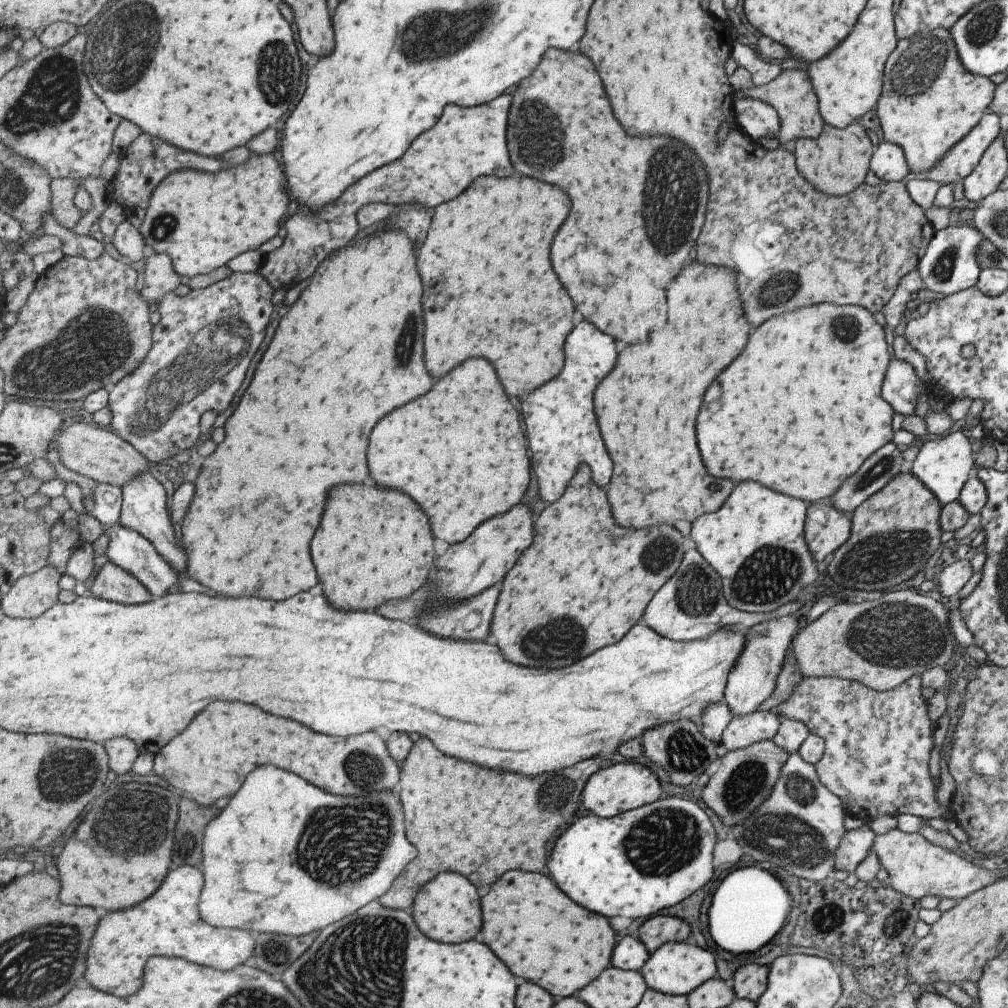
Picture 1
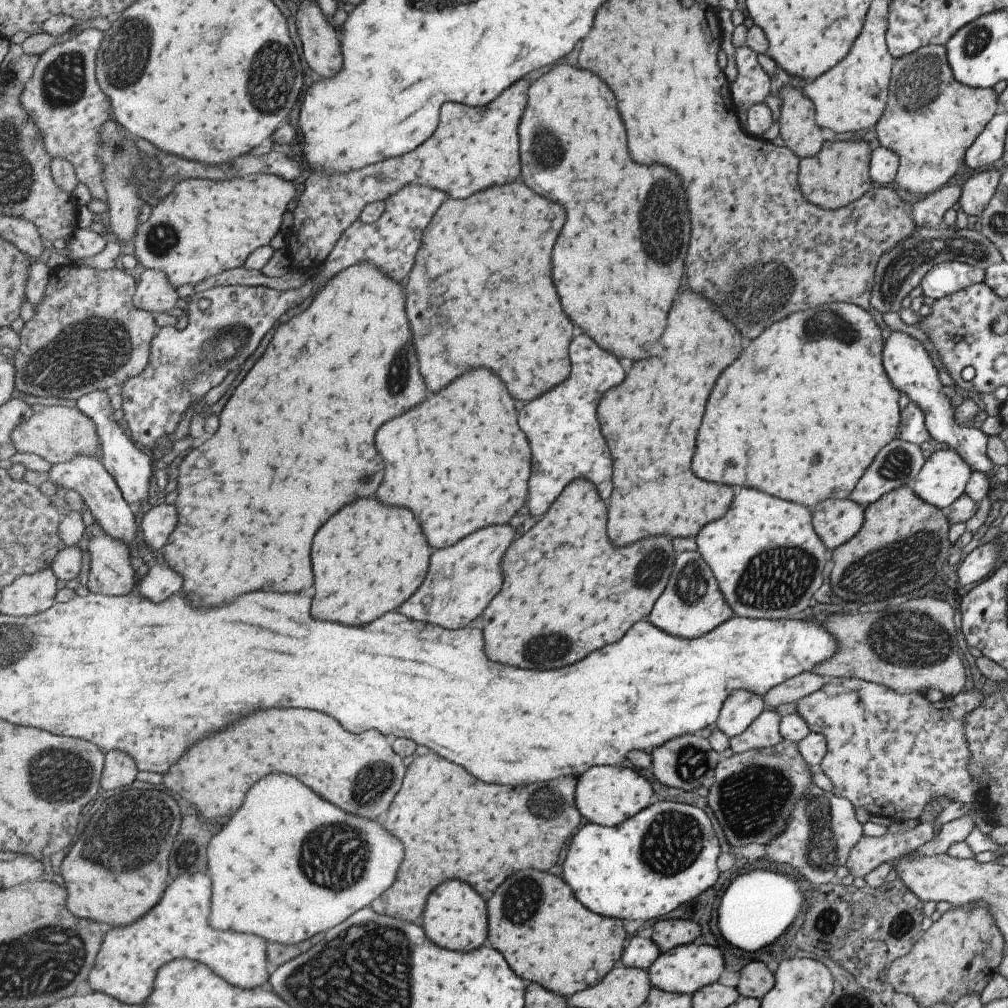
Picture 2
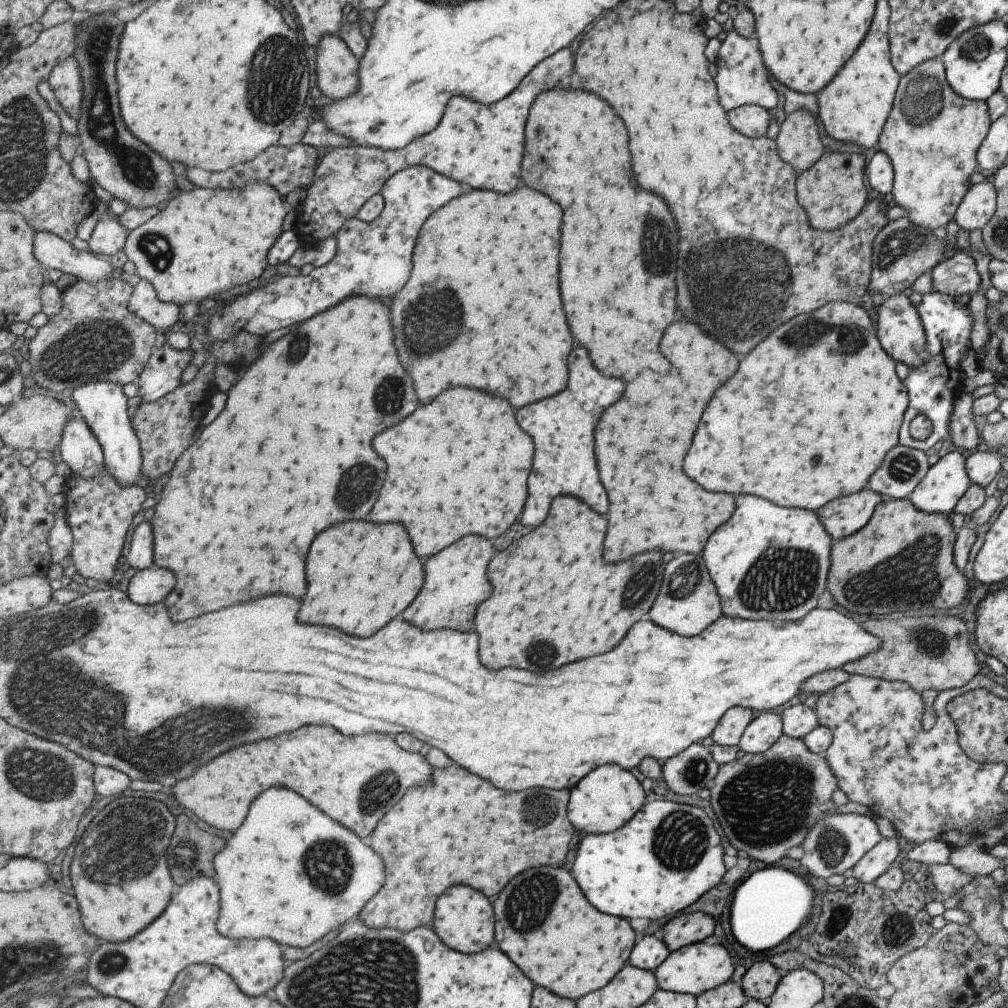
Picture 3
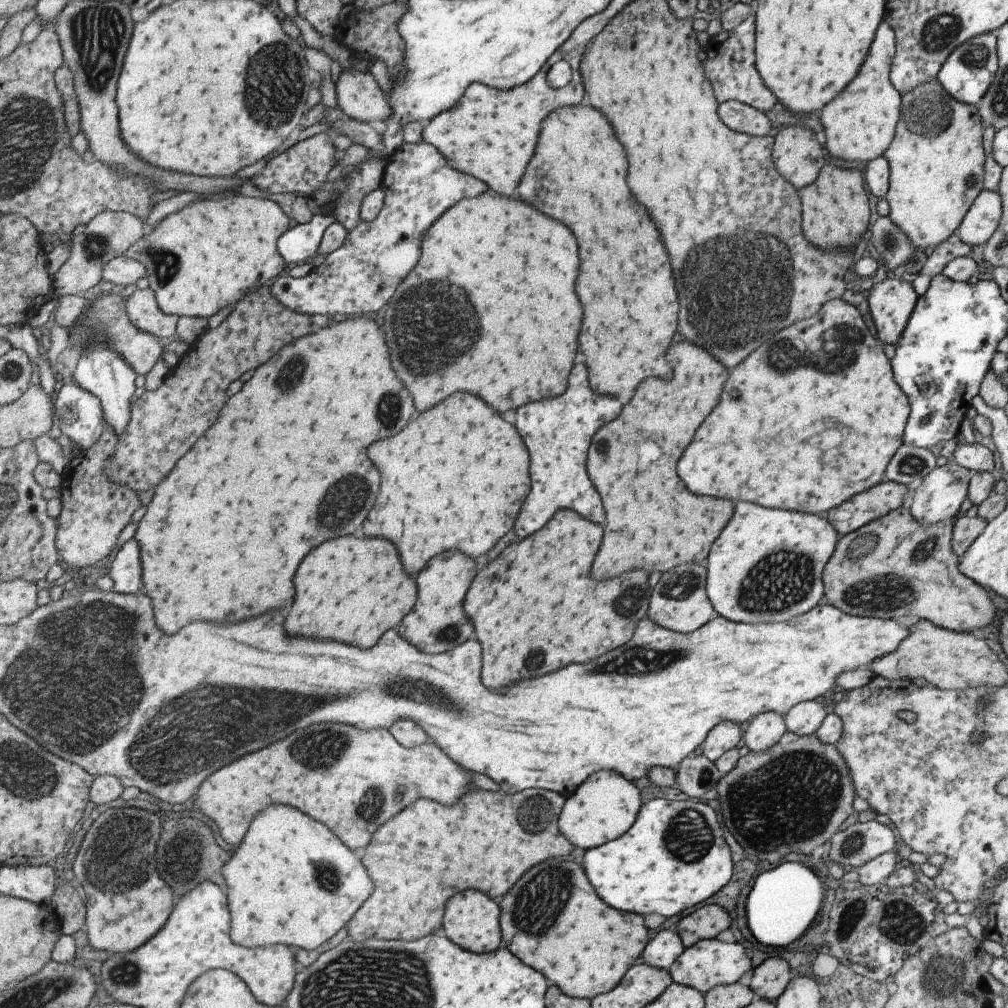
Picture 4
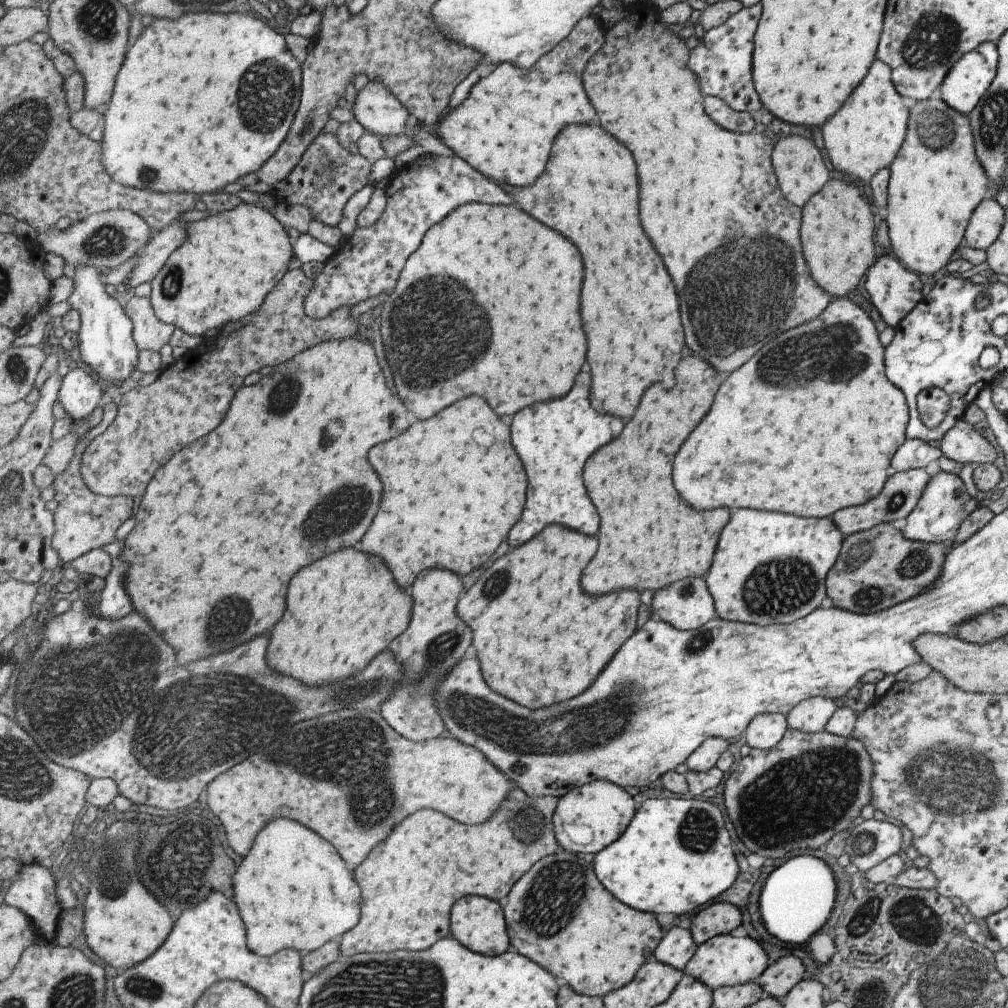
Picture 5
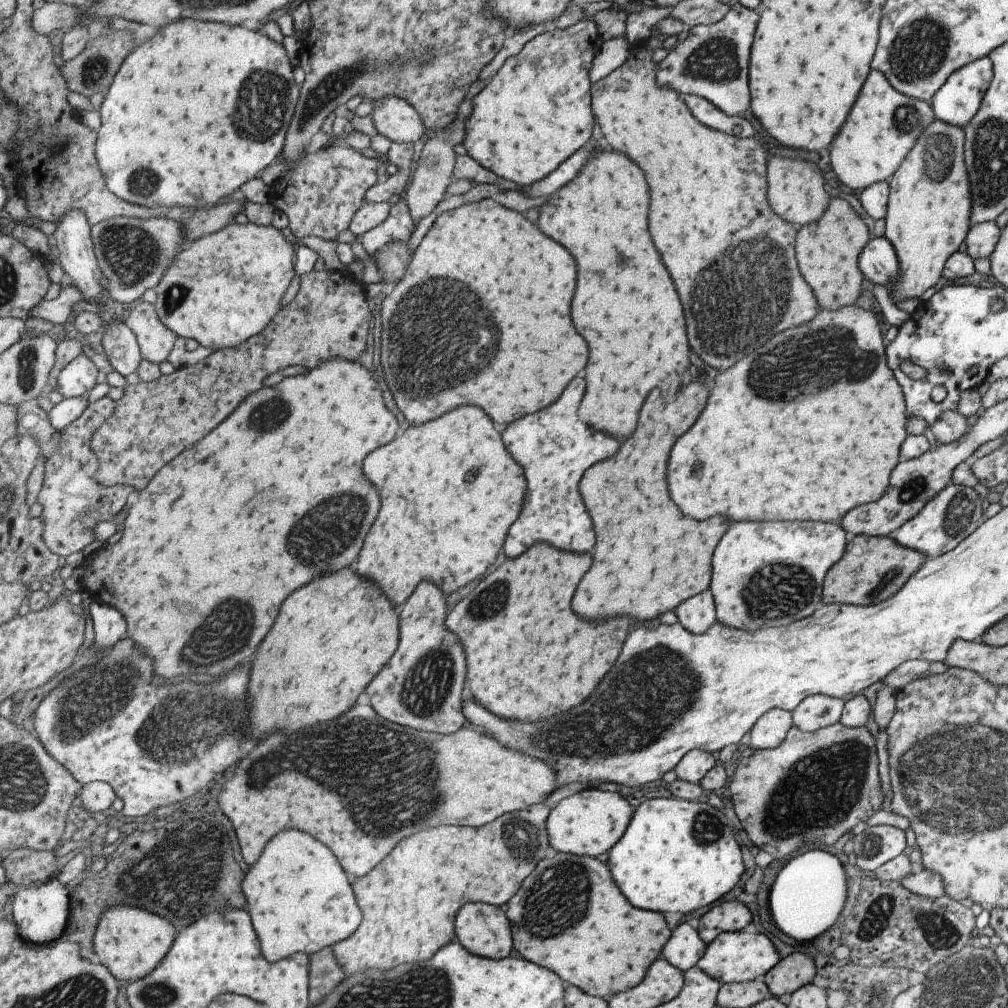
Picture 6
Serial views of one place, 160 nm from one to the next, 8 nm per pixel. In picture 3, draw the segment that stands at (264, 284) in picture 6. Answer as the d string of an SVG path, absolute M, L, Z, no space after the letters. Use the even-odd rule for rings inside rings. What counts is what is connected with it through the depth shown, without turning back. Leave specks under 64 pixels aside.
M297 143L290 147L270 146L253 160L219 174L213 172L209 174L209 178L203 180L201 170L189 168L187 178L193 184L205 188L183 191L169 199L159 213L129 232L124 254L134 263L139 277L153 284L161 300L176 302L181 307L191 301L201 302L205 298L215 298L219 292L243 286L251 280L261 280L270 273L269 249L284 233L283 222L290 210L284 197L295 188L307 189L315 181L317 160L319 160L317 148Z

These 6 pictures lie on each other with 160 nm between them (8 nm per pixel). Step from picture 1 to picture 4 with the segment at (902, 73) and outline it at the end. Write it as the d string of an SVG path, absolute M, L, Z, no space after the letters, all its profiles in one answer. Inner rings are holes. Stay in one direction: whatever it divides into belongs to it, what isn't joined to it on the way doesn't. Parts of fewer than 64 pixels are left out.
M937 80L922 82L920 85L915 85L911 90L901 93L900 116L895 125L895 132L893 138L890 140L888 147L882 154L888 162L888 189L885 193L884 199L887 201L889 214L888 217L895 226L914 244L917 250L923 252L930 252L934 249L936 244L944 241L951 233L955 232L959 226L959 222L963 215L968 211L980 190L984 188L983 182L983 165L985 158L985 151L983 150L982 142L982 122L978 115L978 108L975 105L965 104L956 101L946 93L946 90L938 83Z

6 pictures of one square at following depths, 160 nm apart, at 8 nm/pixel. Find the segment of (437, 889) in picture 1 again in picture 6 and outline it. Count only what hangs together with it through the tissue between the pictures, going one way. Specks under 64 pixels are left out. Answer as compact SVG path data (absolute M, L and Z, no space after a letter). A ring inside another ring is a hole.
M475 902L465 906L461 914L457 914L457 938L459 942L473 954L485 958L501 960L515 955L513 944L512 922L503 908L485 902Z

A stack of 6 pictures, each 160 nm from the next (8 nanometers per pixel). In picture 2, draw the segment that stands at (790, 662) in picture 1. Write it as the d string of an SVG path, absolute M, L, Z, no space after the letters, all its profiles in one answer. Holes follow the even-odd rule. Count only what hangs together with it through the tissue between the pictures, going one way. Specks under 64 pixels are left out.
M809 671L797 673L795 676L788 678L769 689L767 693L762 696L762 700L769 706L769 708L777 708L783 706L786 702L796 703L801 697L807 696L821 688L827 678L813 674Z

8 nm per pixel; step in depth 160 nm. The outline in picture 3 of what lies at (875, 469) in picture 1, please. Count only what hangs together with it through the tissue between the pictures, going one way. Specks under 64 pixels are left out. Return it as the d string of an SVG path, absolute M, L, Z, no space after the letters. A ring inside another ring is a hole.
M897 444L885 453L881 464L867 480L865 489L884 499L902 499L917 486L928 468L921 449Z

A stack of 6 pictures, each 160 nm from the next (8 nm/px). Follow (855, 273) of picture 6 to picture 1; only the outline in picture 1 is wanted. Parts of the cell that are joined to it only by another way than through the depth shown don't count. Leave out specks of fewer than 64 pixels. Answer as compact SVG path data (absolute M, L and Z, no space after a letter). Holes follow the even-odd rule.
M855 119L842 129L825 124L819 136L814 139L798 138L793 146L796 169L814 189L829 196L841 196L850 193L863 183L868 171L868 162L874 151L865 133L861 120Z

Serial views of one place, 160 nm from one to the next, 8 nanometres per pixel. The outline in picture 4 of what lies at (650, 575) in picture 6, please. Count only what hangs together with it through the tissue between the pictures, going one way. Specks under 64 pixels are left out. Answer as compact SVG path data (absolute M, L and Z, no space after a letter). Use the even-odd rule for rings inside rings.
M687 340L673 342L673 348L675 352L669 354L673 370L671 378L645 378L645 382L641 382L641 390L633 394L633 402L625 406L625 414L621 414L617 422L609 422L609 426L605 426L601 434L597 434L597 442L593 442L589 452L589 474L597 490L601 490L607 508L607 534L601 546L601 554L597 554L597 562L593 566L593 578L597 580L617 578L633 568L665 572L669 568L675 568L675 564L681 564L683 560L703 560L707 556L709 544L717 538L734 510L734 504L730 500L705 498L687 492L687 488L675 474L675 464L683 448L691 442L695 430L719 400L727 370L709 352L695 348Z

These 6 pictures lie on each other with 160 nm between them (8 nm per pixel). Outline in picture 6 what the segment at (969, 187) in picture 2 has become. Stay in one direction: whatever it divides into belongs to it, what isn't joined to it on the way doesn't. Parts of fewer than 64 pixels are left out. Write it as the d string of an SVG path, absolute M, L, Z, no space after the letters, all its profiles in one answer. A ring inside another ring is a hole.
M983 221L971 225L966 232L962 250L972 260L988 257L998 241L1000 230L995 221Z

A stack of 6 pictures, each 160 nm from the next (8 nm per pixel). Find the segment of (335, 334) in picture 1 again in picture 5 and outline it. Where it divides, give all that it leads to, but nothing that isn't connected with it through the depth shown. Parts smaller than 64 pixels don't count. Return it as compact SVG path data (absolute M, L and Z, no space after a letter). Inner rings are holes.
M364 337L335 339L315 345L313 348L305 350L305 354L299 354L297 358L293 357L291 362L277 366L273 376L265 376L261 382L257 382L253 386L243 386L239 392L241 394L237 394L237 398L233 398L233 406L231 406L225 422L217 430L213 430L213 434L207 434L205 438L201 438L201 442L193 442L193 446L189 446L189 450L183 450L181 454L176 454L172 458L173 462L169 461L160 468L149 483L146 494L140 502L136 516L137 526L123 541L124 552L121 558L133 566L131 568L131 582L133 584L129 584L129 590L131 590L131 598L135 602L135 608L141 614L145 614L149 618L149 622L161 634L165 634L165 640L175 648L181 664L233 650L239 644L251 640L253 636L269 632L285 616L289 582L303 566L307 566L307 564L311 564L331 552L337 552L341 548L351 548L361 542L361 538L367 534L373 518L377 516L381 494L383 494L383 482L381 482L379 474L373 470L373 466L369 464L367 456L373 446L387 442L391 438L397 438L399 432L403 434L411 426L409 408L405 406L405 402L399 396L395 396L391 392L391 388L385 380L383 368L377 360L375 346Z

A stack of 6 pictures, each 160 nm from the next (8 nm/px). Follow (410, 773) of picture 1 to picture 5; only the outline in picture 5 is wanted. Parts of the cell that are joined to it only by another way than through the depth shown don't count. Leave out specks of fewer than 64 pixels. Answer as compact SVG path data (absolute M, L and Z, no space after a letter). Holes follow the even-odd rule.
M527 796L524 800L509 800L507 806L501 806L501 810L497 810L497 814L493 814L493 818L489 822L483 822L479 826L467 826L467 824L461 824L453 818L447 818L445 814L437 812L437 810L419 810L417 814L411 814L407 818L407 822L403 822L401 826L397 826L397 830L385 840L381 842L381 846L377 846L377 850L373 850L373 854L369 856L369 862L363 862L363 866L357 868L357 882L363 890L363 918L361 918L361 926L355 926L353 930L349 930L349 934L345 934L343 942L341 942L341 948L345 954L353 956L357 952L393 952L393 950L425 950L425 948L431 948L435 942L439 942L441 938L445 938L449 934L449 920L451 920L451 908L453 904L467 896L467 894L481 894L481 896L487 896L487 898L493 898L498 903L503 904L501 900L505 900L511 892L511 888L519 882L519 878L529 872L535 862L539 862L541 858L549 856L549 854L555 853L555 850L559 848L560 841L557 838L556 830L554 829L554 814L556 813L557 807L560 804L560 798L551 796L542 797L529 797Z

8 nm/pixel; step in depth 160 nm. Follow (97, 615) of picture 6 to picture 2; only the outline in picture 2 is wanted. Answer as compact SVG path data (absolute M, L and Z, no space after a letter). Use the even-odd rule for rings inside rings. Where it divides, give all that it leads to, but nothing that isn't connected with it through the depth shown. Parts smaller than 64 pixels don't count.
M163 503L162 505L151 507L149 512L143 514L140 528L144 532L150 555L156 559L160 558L169 537L175 532L175 528L179 524L177 512L176 504Z

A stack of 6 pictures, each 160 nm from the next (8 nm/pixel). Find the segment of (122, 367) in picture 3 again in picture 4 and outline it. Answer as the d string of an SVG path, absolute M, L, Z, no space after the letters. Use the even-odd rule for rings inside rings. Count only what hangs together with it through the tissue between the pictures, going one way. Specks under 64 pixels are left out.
M115 284L108 292L101 292L101 295L92 299L90 307L82 316L82 323L76 324L72 330L67 330L69 332L69 344L67 346L71 347L71 345L74 345L79 350L81 358L81 353L84 352L84 347L88 344L88 341L93 341L93 335L98 334L98 340L108 341L110 346L130 363L137 374L149 374L151 368L161 358L163 348L161 348L159 337L156 337L150 332L138 329L131 322L125 302L126 298L131 296L136 289L135 284L129 284L129 286Z

